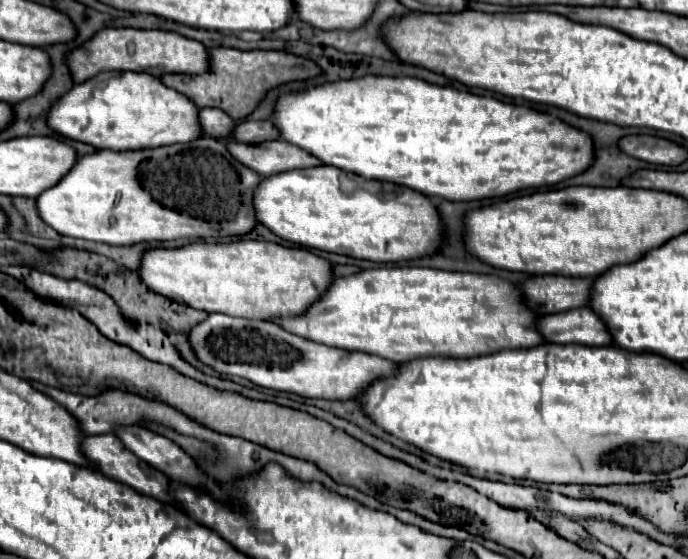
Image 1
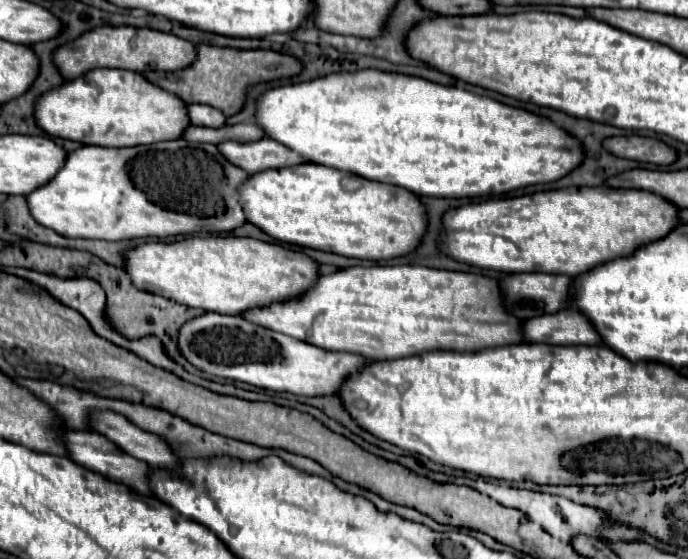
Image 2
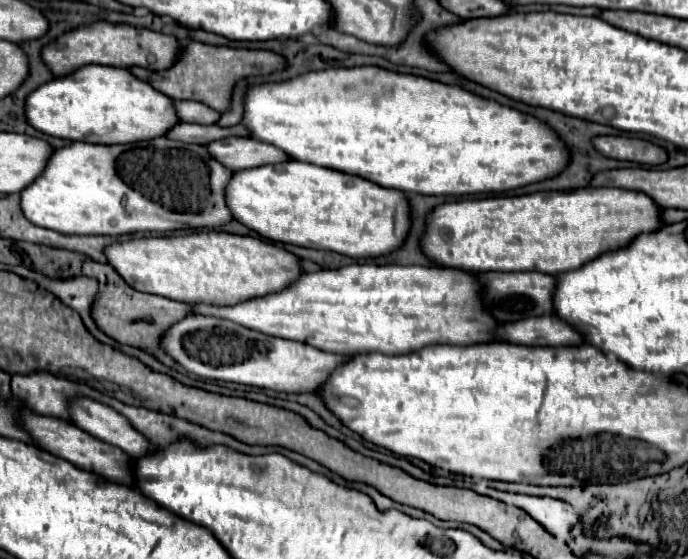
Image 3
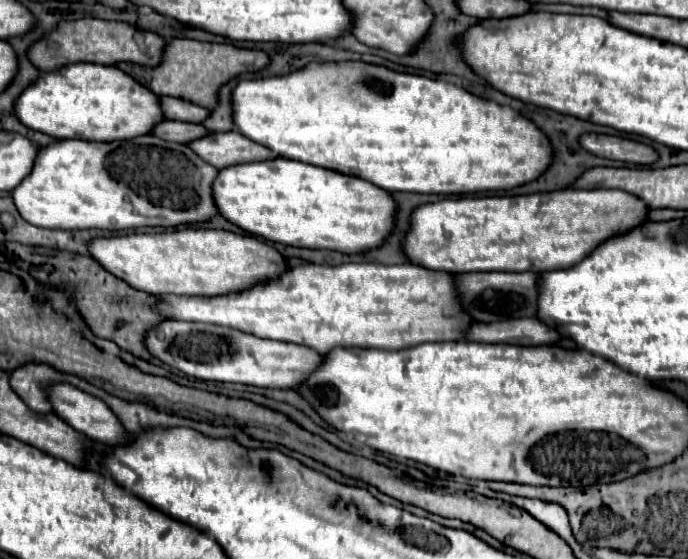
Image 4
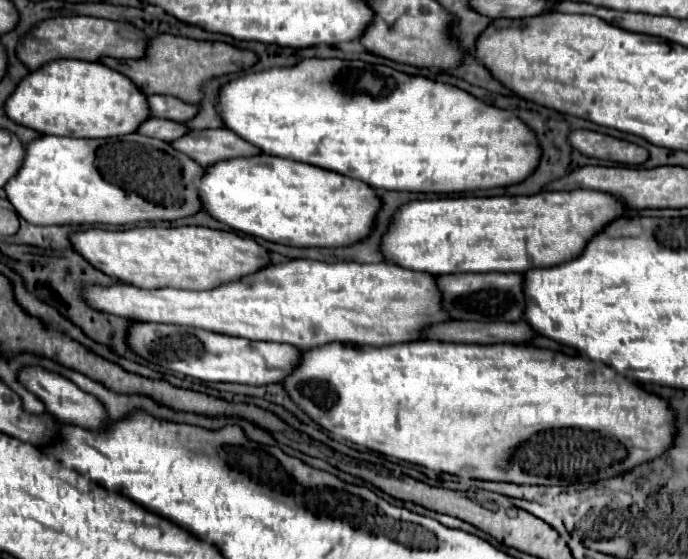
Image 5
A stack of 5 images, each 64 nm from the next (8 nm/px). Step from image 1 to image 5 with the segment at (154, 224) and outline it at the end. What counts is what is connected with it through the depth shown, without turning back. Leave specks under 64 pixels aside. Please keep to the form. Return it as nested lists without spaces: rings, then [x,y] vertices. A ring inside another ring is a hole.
[[[128,134],[104,140],[44,136],[26,144],[24,164],[18,176],[6,184],[6,194],[16,212],[26,222],[36,226],[126,226],[138,222],[174,222],[178,218],[202,212],[198,192],[202,176],[204,166],[158,138],[148,138],[142,134]]]

